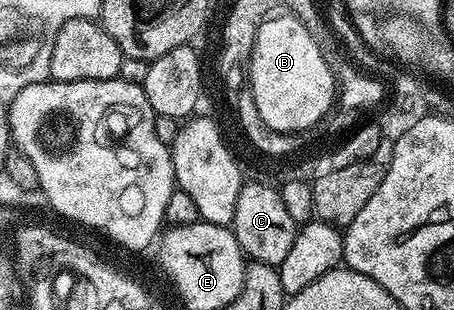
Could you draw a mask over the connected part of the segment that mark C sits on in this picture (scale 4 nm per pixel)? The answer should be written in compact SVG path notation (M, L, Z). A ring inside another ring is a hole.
M247 179L237 195L237 211L233 211L229 228L252 262L278 267L293 247L297 223L289 216L285 203L281 203L281 195L274 184L271 186L263 181Z

